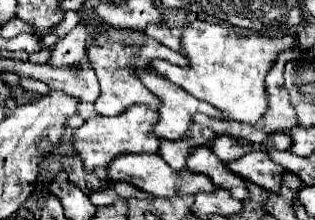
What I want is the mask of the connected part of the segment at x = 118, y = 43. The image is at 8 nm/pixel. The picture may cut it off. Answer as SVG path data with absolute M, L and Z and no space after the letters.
M105 27L101 31L101 39L95 39L87 47L87 59L101 85L101 95L93 103L99 115L119 115L131 105L147 105L151 109L159 107L159 99L153 97L153 93L147 91L147 87L135 77L133 71L135 67L147 67L153 59L165 59L175 65L187 65L187 59L179 51L161 45L159 41L151 39L147 33L133 29L117 29L117 27Z

